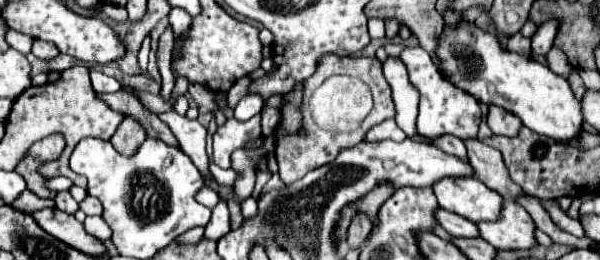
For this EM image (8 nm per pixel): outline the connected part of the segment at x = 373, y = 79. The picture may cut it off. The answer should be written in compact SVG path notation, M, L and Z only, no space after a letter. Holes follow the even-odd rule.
M326 55L326 59L322 59L322 63L318 65L318 71L304 83L302 113L304 113L304 129L310 131L310 135L306 139L298 139L298 135L286 135L286 137L280 137L276 143L280 177L286 185L302 179L314 167L322 167L322 165L330 163L330 159L334 159L334 155L338 155L338 151L362 141L372 125L382 123L386 119L394 119L396 109L394 109L390 85L382 73L382 63L376 57L372 57L372 61L370 61L366 57ZM346 75L358 77L358 79L350 79ZM366 85L370 85L370 87L366 87ZM320 127L330 127L332 131L324 131Z

